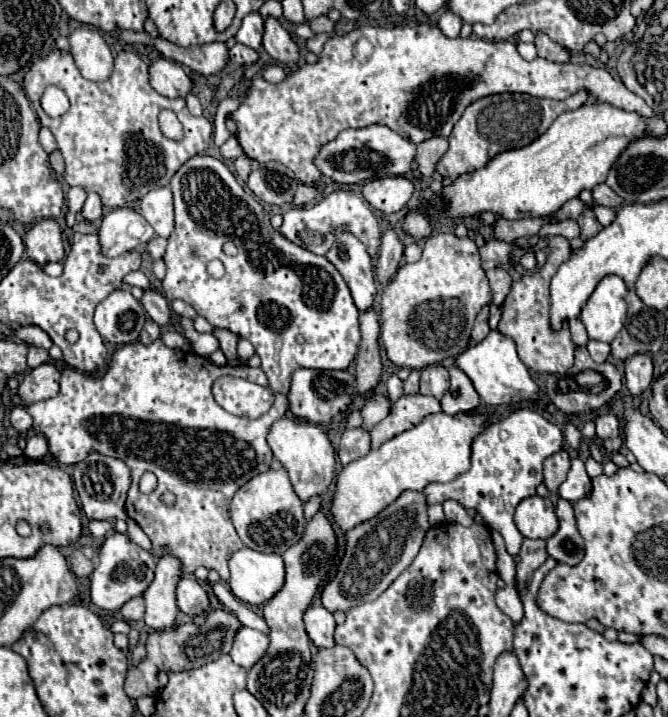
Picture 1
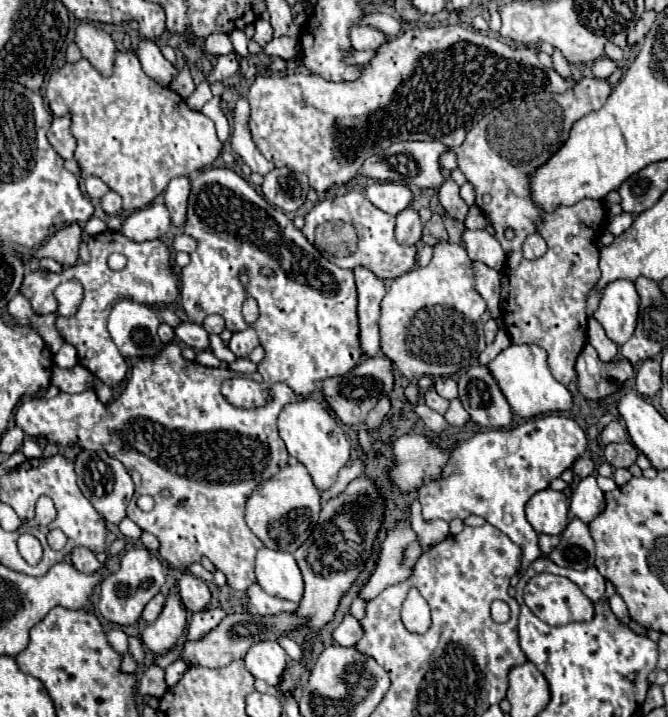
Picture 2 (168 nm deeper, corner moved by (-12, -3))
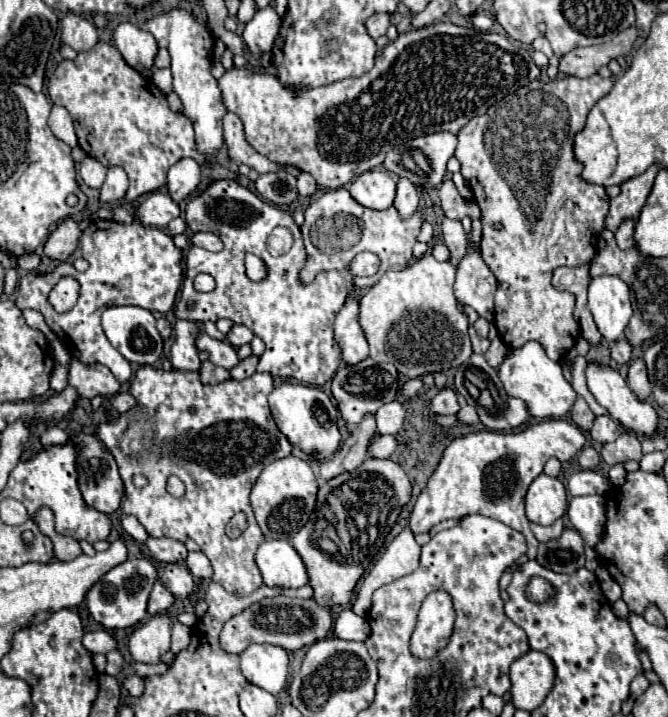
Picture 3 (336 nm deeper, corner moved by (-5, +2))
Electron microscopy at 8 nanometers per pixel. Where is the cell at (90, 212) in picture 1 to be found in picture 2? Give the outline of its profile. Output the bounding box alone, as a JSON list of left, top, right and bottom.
[102,191,122,217]

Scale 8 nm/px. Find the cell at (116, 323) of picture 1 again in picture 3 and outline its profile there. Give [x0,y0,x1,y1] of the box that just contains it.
[103,306,163,366]

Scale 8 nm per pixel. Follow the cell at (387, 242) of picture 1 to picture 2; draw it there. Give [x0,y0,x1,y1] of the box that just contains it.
[396,207,422,245]

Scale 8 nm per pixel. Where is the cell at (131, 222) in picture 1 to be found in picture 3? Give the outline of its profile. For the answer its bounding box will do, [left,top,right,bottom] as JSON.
[135,192,181,228]

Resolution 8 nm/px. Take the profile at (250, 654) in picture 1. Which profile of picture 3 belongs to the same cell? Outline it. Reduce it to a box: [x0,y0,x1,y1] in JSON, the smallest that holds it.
[241,644,289,694]

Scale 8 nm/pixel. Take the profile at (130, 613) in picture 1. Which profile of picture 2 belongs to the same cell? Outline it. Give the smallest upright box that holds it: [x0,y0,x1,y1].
[142,593,166,623]

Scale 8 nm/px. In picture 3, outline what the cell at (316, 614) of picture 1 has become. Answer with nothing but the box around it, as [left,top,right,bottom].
[335,608,369,640]

